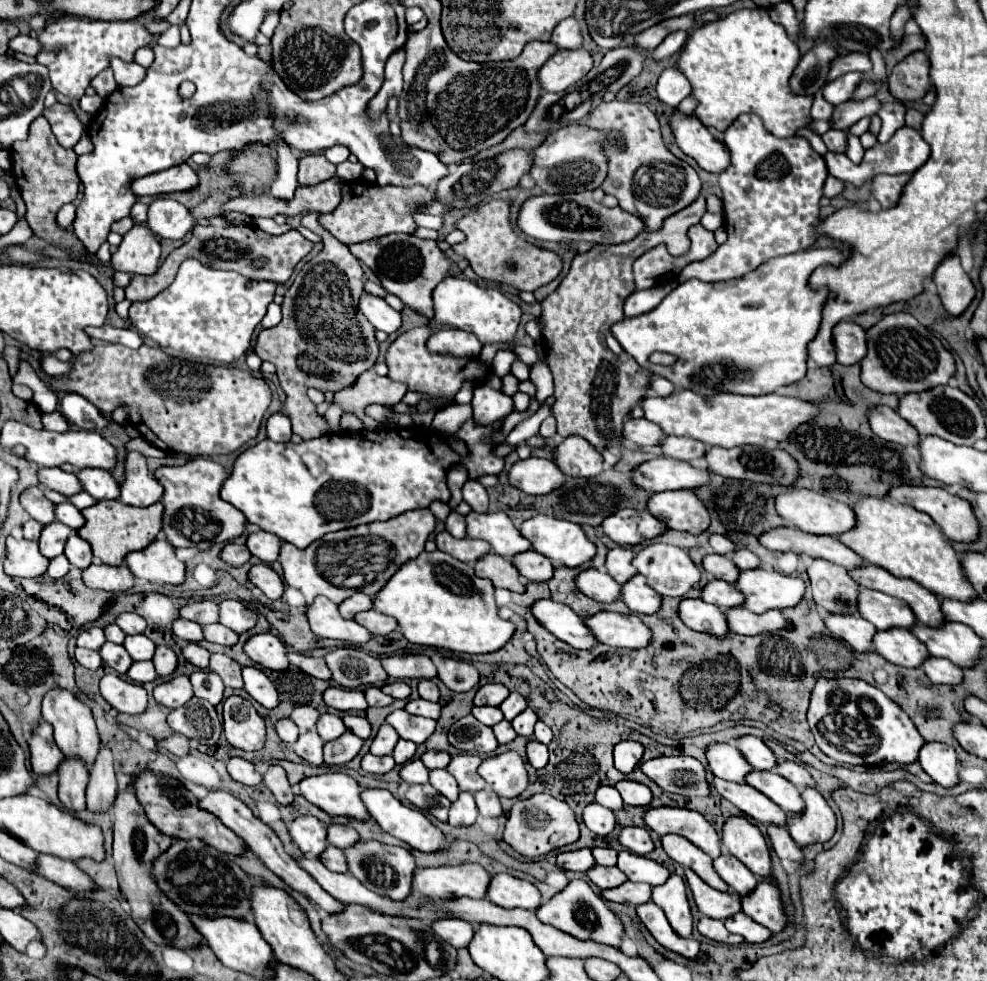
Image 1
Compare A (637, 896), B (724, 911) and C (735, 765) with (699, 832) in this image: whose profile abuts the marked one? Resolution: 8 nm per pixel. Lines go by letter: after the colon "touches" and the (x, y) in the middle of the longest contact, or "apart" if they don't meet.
A: apart
B: apart
C: apart

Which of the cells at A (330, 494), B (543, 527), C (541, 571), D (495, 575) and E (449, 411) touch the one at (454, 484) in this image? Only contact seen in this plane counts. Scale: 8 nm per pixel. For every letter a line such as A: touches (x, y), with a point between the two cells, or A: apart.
A: touches (446, 478)
B: apart
C: apart
D: apart
E: apart

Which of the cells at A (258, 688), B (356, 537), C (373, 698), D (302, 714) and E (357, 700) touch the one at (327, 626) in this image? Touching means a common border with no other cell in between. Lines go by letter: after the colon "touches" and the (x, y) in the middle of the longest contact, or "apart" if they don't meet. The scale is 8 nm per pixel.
A: apart
B: touches (323, 596)
C: apart
D: apart
E: apart

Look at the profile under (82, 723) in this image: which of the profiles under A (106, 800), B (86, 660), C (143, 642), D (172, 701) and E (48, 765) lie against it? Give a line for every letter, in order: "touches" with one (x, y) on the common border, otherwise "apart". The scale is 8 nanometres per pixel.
A: touches (95, 755)
B: apart
C: apart
D: apart
E: touches (53, 737)

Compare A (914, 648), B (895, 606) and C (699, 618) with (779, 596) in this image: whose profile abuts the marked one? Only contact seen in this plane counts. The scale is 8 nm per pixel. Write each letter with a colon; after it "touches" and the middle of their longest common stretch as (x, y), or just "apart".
A: apart
B: apart
C: apart

